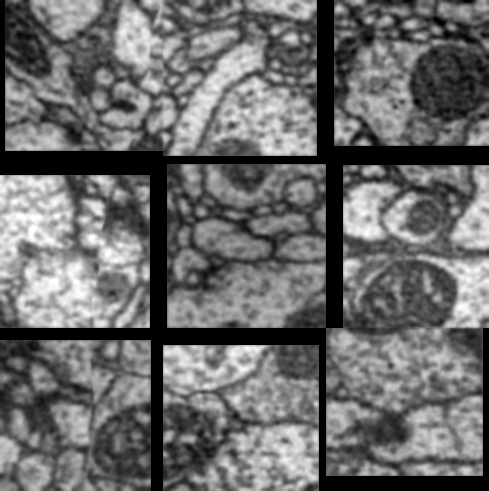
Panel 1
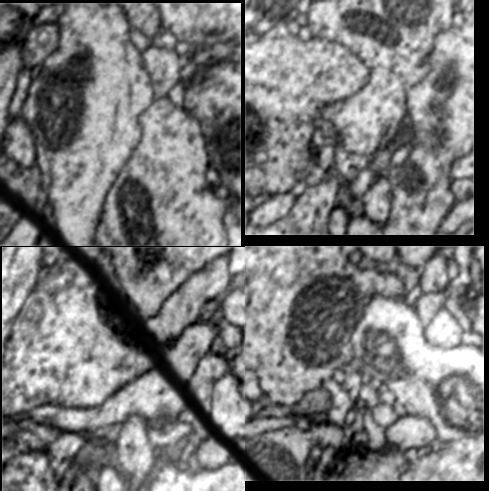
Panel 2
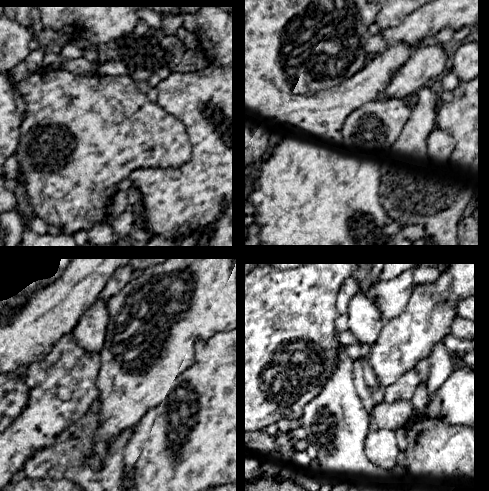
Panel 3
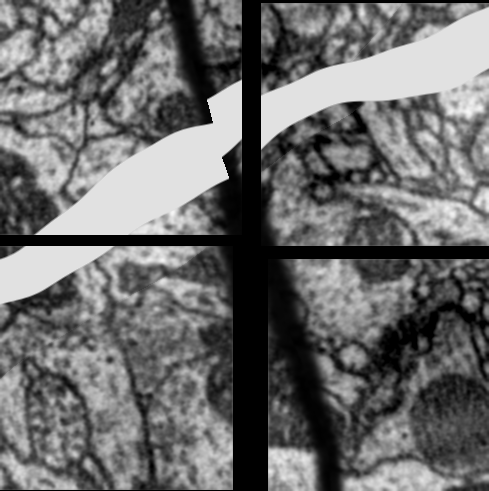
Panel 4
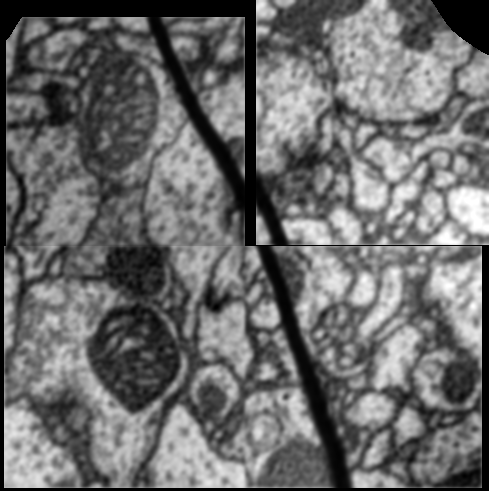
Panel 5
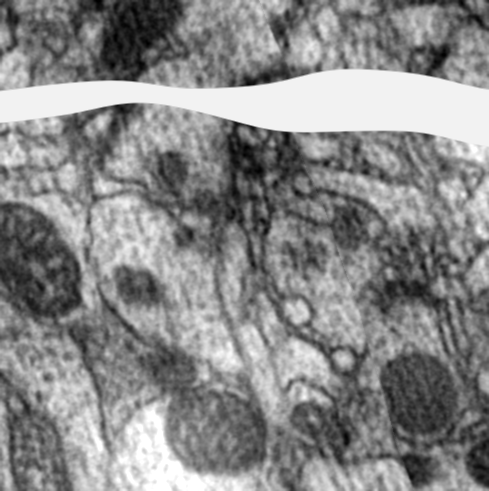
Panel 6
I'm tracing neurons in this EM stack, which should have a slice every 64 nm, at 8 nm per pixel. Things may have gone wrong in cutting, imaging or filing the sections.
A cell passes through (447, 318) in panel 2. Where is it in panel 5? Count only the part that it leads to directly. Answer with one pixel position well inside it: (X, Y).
(393, 361)

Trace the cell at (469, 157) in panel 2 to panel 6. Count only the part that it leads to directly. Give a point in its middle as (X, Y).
(346, 3)

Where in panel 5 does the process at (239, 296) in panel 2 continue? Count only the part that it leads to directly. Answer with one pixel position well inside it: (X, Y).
(266, 315)

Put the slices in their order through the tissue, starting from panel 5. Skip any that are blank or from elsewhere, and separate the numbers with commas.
5, 1, 6, 4, 3, 2

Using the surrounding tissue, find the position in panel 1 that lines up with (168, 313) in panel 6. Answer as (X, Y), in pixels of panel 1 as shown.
(261, 315)

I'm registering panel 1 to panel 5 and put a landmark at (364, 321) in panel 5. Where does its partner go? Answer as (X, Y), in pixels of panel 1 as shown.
(263, 48)

